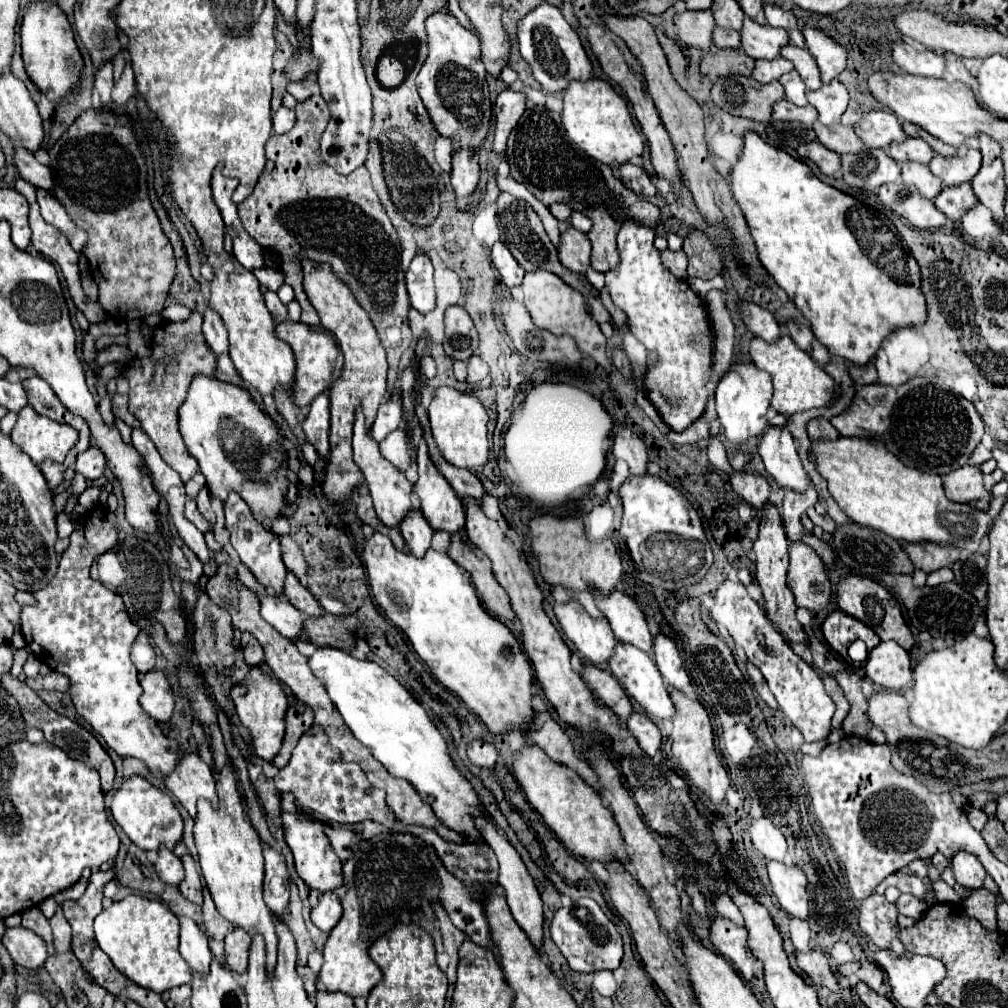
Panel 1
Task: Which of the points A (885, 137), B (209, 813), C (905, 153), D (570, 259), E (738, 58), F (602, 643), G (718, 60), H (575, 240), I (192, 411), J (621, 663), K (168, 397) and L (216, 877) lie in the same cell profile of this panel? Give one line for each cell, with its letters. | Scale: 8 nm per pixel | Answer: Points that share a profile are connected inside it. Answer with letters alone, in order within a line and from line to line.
A
B L
C
D H
E G
F
I
J
K

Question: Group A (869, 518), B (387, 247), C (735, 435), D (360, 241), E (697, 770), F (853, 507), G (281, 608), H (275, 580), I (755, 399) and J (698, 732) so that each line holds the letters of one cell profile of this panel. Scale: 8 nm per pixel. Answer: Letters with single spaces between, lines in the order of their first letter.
A F
B D
C I
E J
G
H

